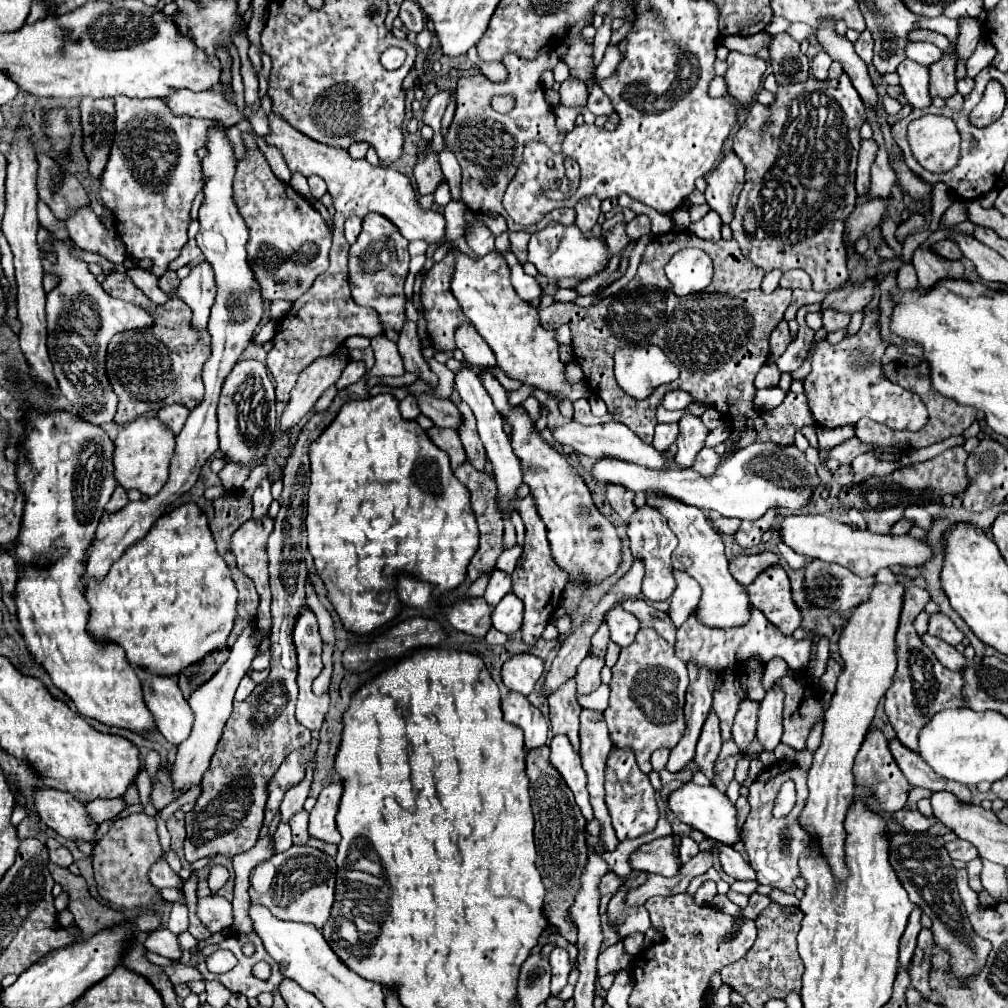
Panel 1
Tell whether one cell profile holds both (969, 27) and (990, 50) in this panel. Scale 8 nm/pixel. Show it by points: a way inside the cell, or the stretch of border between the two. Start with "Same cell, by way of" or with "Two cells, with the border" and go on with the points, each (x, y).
Two cells, with the border (967, 76), (966, 63), (968, 62), (968, 59), (974, 54), (974, 51), (976, 51), (978, 43), (980, 43), (980, 41), (984, 39)

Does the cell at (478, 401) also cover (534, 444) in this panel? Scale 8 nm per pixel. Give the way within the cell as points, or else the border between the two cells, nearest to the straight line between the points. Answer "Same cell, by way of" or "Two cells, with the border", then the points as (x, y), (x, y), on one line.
Two cells, with the border (479, 375), (484, 389), (492, 398), (496, 409), (503, 418)

